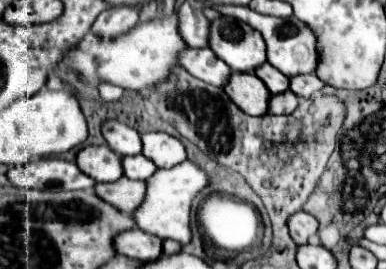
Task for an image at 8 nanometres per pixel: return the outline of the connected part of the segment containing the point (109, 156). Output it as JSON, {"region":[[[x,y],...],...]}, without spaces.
{"region":[[[88,145],[80,149],[76,155],[76,163],[82,173],[98,183],[118,181],[124,175],[120,157],[108,145]]]}

